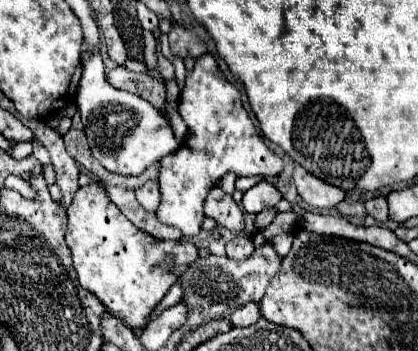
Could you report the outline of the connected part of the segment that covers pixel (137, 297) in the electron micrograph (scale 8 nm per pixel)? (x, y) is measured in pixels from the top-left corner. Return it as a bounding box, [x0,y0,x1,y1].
[67,182,197,328]

